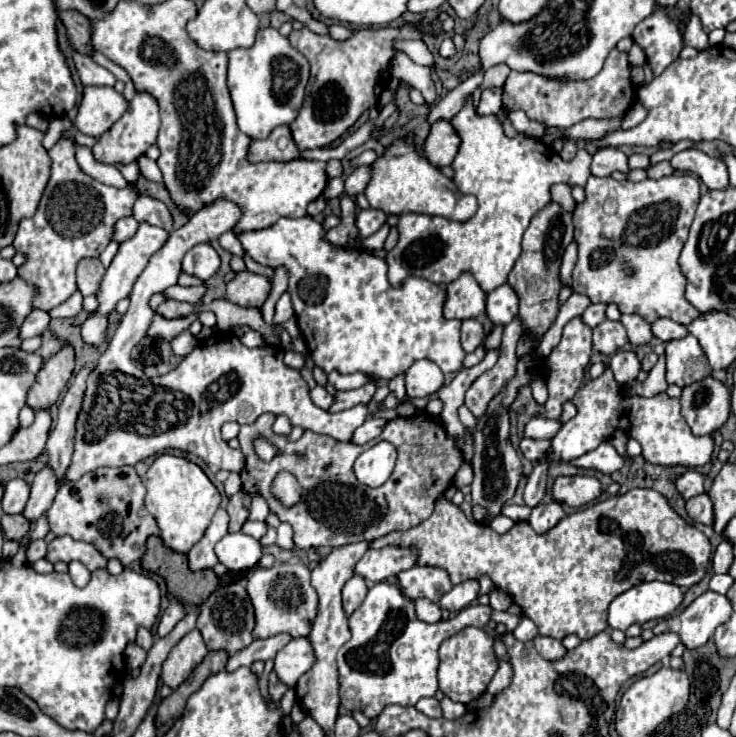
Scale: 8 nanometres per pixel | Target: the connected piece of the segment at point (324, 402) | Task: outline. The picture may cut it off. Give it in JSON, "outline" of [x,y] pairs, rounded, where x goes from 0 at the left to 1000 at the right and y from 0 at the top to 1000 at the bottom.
{"outline":[[[429,525],[429,528],[424,528],[421,531],[421,536],[424,536],[424,544],[429,547],[429,550],[435,550],[438,555],[448,555],[448,550],[451,550],[451,544],[454,544],[454,539],[440,528],[440,525]]]}

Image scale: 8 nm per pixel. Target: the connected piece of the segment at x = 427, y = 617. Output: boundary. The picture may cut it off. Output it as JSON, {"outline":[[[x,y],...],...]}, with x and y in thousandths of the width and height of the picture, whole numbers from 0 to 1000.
{"outline":[[[565,813],[563,821],[565,821],[565,832],[568,832],[568,837],[573,843],[579,843],[579,845],[595,845],[595,843],[601,843],[601,829],[587,815],[582,815],[582,813]]]}

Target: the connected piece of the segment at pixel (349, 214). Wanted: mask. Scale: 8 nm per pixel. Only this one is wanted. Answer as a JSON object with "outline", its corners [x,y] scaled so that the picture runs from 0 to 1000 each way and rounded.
{"outline":[[[467,265],[465,267],[465,303],[454,311],[448,311],[443,316],[443,324],[448,330],[457,330],[457,332],[476,332],[476,330],[484,330],[489,324],[486,313],[484,313],[484,281],[481,281],[481,270]]]}

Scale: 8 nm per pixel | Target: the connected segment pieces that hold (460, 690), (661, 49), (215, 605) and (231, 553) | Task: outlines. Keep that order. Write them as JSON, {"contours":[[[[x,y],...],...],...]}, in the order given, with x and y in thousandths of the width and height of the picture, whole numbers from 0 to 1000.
{"contours":[[[[633,851],[617,864],[606,867],[598,875],[598,905],[595,905],[598,938],[622,954],[639,954],[649,948],[660,938],[668,916],[677,908],[677,894],[671,889],[668,875],[671,867],[649,851]]],[[[889,15],[864,39],[859,53],[875,66],[878,83],[889,102],[897,102],[927,69],[927,47],[921,42],[921,28],[905,15]]],[[[315,791],[315,794],[299,794],[274,821],[272,821],[272,832],[269,832],[269,843],[266,843],[269,856],[274,859],[277,872],[283,875],[283,881],[293,883],[293,881],[304,881],[313,889],[337,878],[345,864],[342,864],[342,853],[345,853],[345,826],[342,818],[337,813],[334,799],[326,791]]],[[[323,720],[310,723],[293,737],[293,753],[315,775],[332,775],[351,767],[356,756],[356,739],[351,731]]]]}

